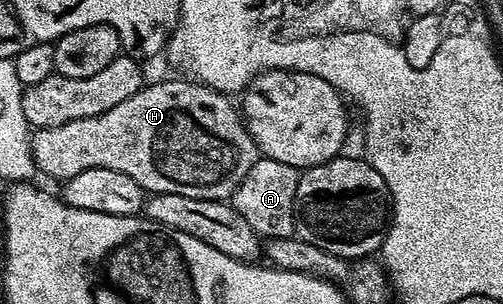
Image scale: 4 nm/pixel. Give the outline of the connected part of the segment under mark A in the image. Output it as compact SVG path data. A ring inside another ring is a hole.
M257 159L256 165L246 174L244 181L236 187L236 192L230 198L233 208L250 222L250 226L261 238L274 236L291 236L298 228L298 213L296 210L296 195L300 172L294 166L286 166L286 162Z

